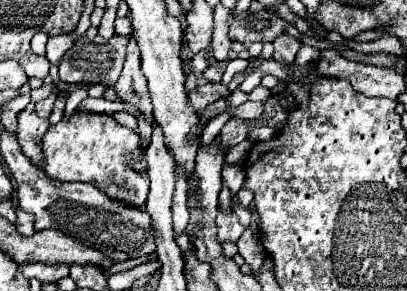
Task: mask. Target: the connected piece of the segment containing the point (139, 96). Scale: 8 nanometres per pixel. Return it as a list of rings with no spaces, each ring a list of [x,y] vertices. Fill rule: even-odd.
[[[128,35],[126,49],[128,49],[126,63],[124,63],[122,75],[120,75],[118,83],[114,85],[114,89],[122,101],[132,103],[136,109],[140,109],[144,113],[144,121],[138,121],[140,123],[140,137],[150,137],[152,135],[152,127],[150,127],[152,107],[150,107],[148,89],[146,89],[146,77],[140,71],[140,49],[136,45],[134,35]]]

